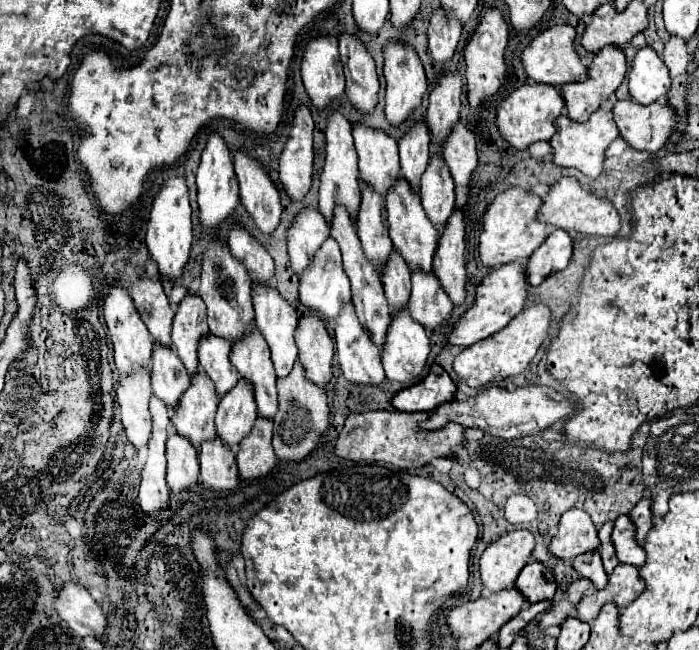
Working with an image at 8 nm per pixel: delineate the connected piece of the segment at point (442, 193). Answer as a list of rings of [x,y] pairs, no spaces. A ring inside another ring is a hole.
[[[442,156],[430,160],[426,174],[422,176],[422,208],[438,232],[444,230],[448,218],[454,212],[454,182]]]

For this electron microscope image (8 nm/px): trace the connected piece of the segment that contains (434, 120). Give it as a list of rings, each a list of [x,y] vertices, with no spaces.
[[[446,72],[438,86],[430,94],[430,106],[426,114],[426,124],[430,130],[430,152],[436,154],[442,150],[446,138],[452,128],[460,120],[460,94],[462,94],[462,78],[458,74]]]

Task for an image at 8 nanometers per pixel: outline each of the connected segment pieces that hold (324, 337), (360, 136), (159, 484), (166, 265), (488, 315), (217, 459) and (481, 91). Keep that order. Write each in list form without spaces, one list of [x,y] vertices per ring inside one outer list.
[[[304,314],[298,322],[298,350],[306,378],[324,390],[332,380],[334,342],[324,322],[314,314]]]
[[[364,124],[354,126],[354,142],[360,182],[386,198],[400,178],[398,144],[382,130],[372,130]]]
[[[156,396],[150,398],[150,412],[154,428],[148,442],[148,460],[142,470],[138,498],[142,512],[158,520],[160,512],[170,506],[170,490],[166,484],[166,428],[170,424],[170,416],[164,402]]]
[[[170,178],[168,182],[164,182],[162,190],[154,198],[148,218],[146,246],[152,260],[158,264],[160,276],[168,282],[176,282],[190,260],[192,248],[192,208],[188,202],[188,188],[184,178]]]
[[[510,262],[504,264],[496,270],[492,270],[480,286],[476,288],[476,304],[460,318],[452,334],[448,336],[450,344],[460,344],[460,346],[472,346],[496,332],[500,332],[516,314],[524,310],[524,304],[528,300],[528,278],[526,278],[526,264],[520,262]]]
[[[218,438],[204,442],[200,450],[200,482],[212,492],[234,492],[238,488],[236,454],[222,448]]]
[[[484,8],[480,26],[472,34],[470,42],[464,48],[466,60],[466,88],[468,88],[468,102],[472,110],[480,110],[486,100],[490,100],[506,80],[506,62],[504,50],[508,46],[508,24],[496,8]]]

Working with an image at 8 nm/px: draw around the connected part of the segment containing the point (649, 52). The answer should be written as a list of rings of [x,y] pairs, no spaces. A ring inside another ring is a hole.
[[[650,46],[640,48],[628,72],[630,96],[636,102],[648,106],[666,96],[670,84],[672,84],[670,72],[662,62],[662,58]]]

